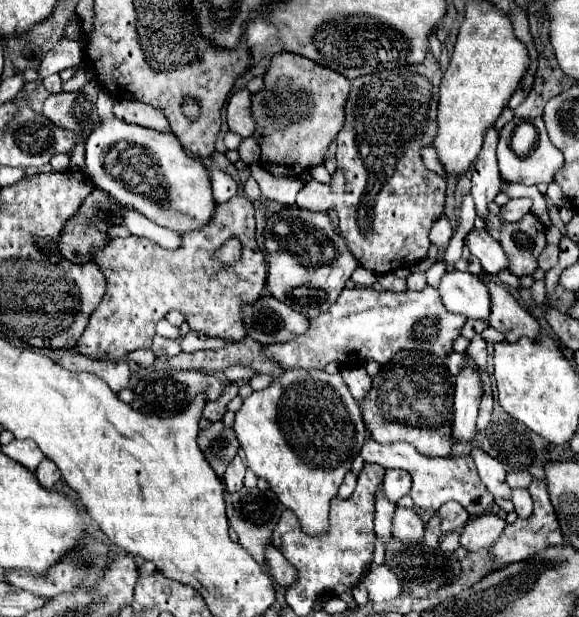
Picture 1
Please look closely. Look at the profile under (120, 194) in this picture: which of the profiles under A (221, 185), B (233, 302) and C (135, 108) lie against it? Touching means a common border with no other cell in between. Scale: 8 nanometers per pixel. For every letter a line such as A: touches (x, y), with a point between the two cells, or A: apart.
A: touches (210, 186)
B: touches (204, 225)
C: touches (136, 123)

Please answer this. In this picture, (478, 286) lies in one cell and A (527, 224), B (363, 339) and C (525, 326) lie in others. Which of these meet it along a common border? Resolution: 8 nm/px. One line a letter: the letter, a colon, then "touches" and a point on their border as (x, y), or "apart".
A: apart
B: touches (445, 306)
C: touches (490, 300)

